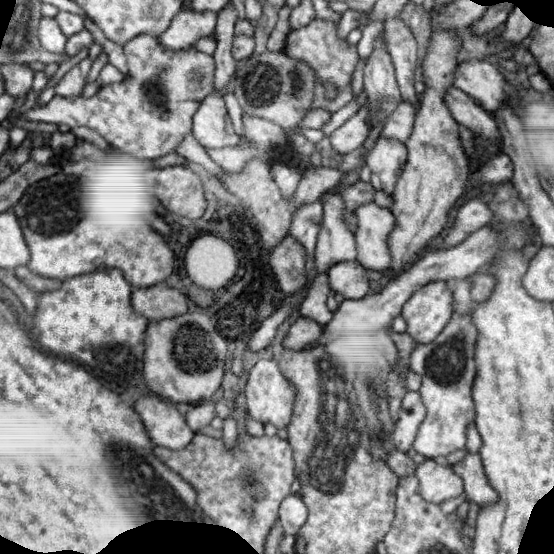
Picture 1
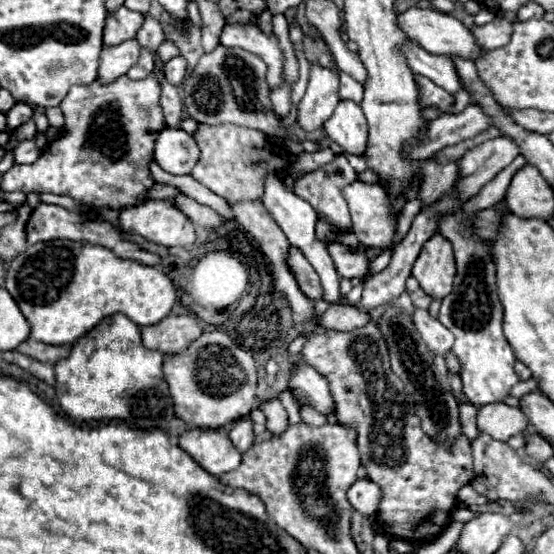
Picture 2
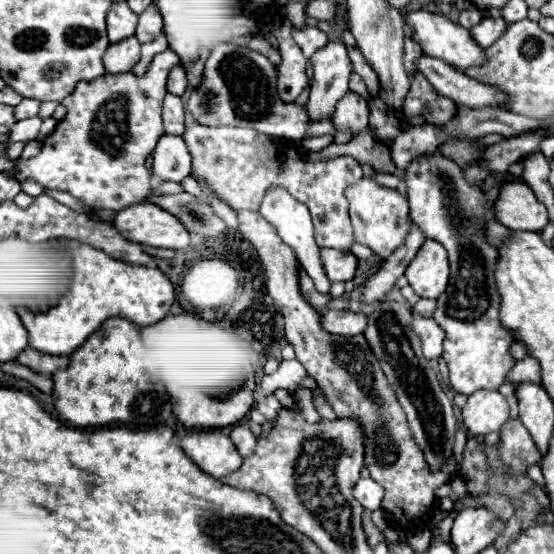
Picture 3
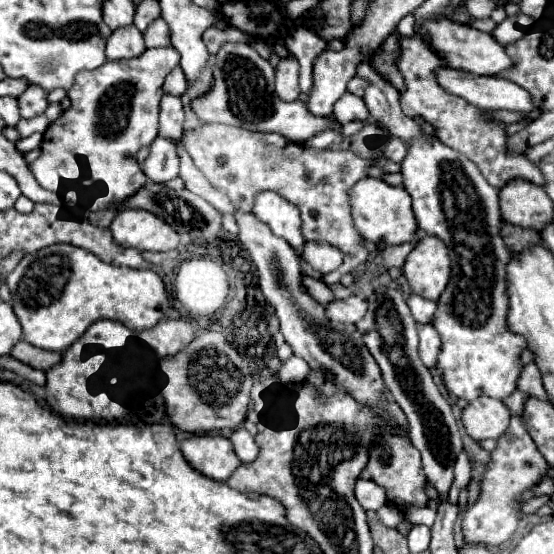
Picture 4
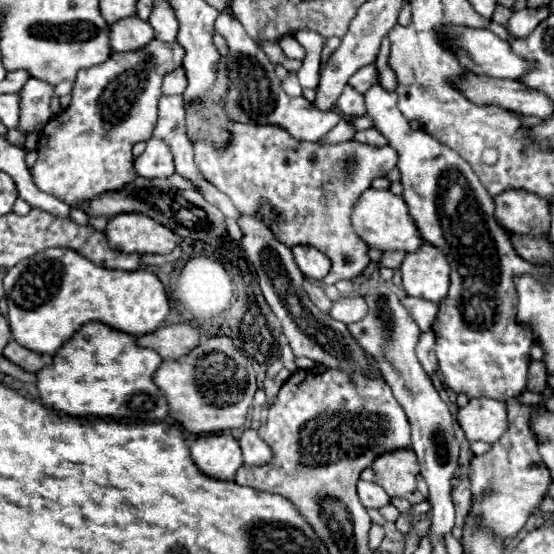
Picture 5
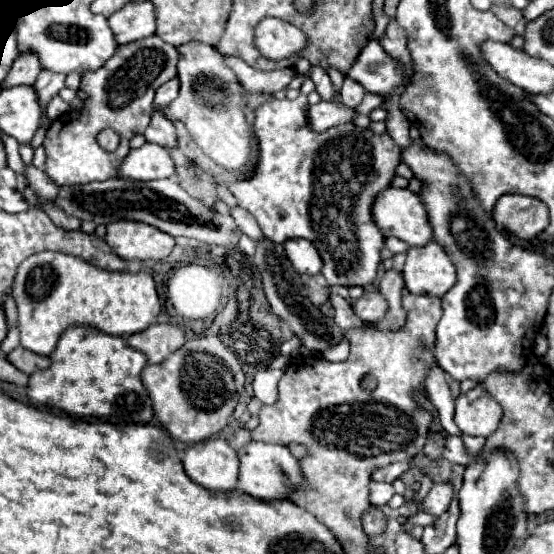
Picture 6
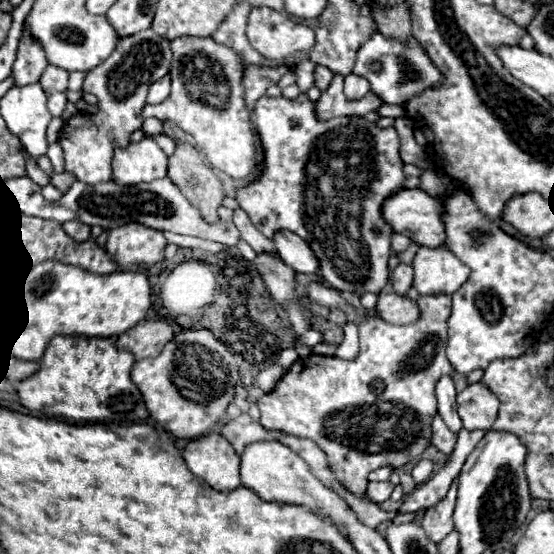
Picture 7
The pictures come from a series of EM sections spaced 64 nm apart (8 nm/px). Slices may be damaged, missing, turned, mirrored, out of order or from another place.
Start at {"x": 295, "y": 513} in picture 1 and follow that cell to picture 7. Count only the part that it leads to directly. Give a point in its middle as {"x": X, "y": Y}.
{"x": 379, "y": 492}

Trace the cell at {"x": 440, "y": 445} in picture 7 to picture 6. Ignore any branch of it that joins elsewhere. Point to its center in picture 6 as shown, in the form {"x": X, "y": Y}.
{"x": 454, "y": 451}

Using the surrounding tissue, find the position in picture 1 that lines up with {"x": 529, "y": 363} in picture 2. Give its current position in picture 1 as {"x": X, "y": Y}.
{"x": 484, "y": 432}

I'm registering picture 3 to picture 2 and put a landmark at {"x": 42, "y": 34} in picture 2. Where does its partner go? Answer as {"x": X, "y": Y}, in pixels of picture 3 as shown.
{"x": 47, "y": 35}

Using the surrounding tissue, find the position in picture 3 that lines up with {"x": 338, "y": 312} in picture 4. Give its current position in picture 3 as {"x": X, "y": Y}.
{"x": 343, "y": 322}

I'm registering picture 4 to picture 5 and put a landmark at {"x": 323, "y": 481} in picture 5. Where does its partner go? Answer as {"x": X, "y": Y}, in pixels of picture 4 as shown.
{"x": 324, "y": 483}

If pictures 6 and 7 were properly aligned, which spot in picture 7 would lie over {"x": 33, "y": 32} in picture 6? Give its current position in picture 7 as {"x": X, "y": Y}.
{"x": 32, "y": 34}

